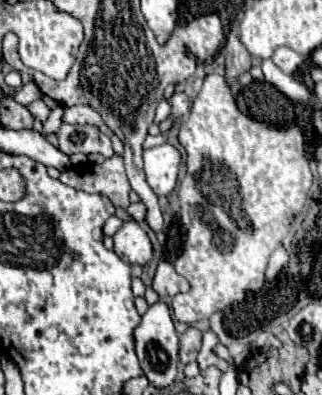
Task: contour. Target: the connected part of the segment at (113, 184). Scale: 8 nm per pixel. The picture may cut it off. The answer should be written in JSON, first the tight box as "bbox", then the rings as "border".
{"bbox":[61,156,131,208],"border":[[[111,156],[105,160],[101,166],[97,166],[91,172],[85,172],[85,176],[79,176],[81,172],[63,172],[61,182],[67,186],[73,186],[83,192],[97,192],[107,196],[115,206],[127,208],[129,206],[129,192],[131,186],[125,176],[123,168],[123,158],[121,156]]]}

